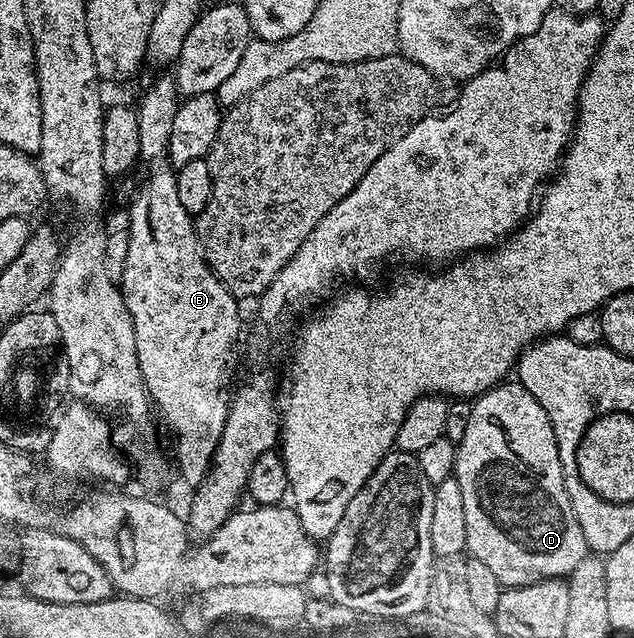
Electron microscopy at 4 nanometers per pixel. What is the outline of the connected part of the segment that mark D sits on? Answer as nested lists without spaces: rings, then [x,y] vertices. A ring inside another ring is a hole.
[[[501,382],[475,397],[466,422],[466,434],[462,434],[460,443],[456,445],[454,475],[462,489],[467,555],[485,564],[504,588],[517,588],[543,580],[567,578],[574,566],[589,555],[590,549],[570,506],[570,494],[566,494],[554,426],[550,426],[546,410],[530,390],[518,382],[508,383]]]

